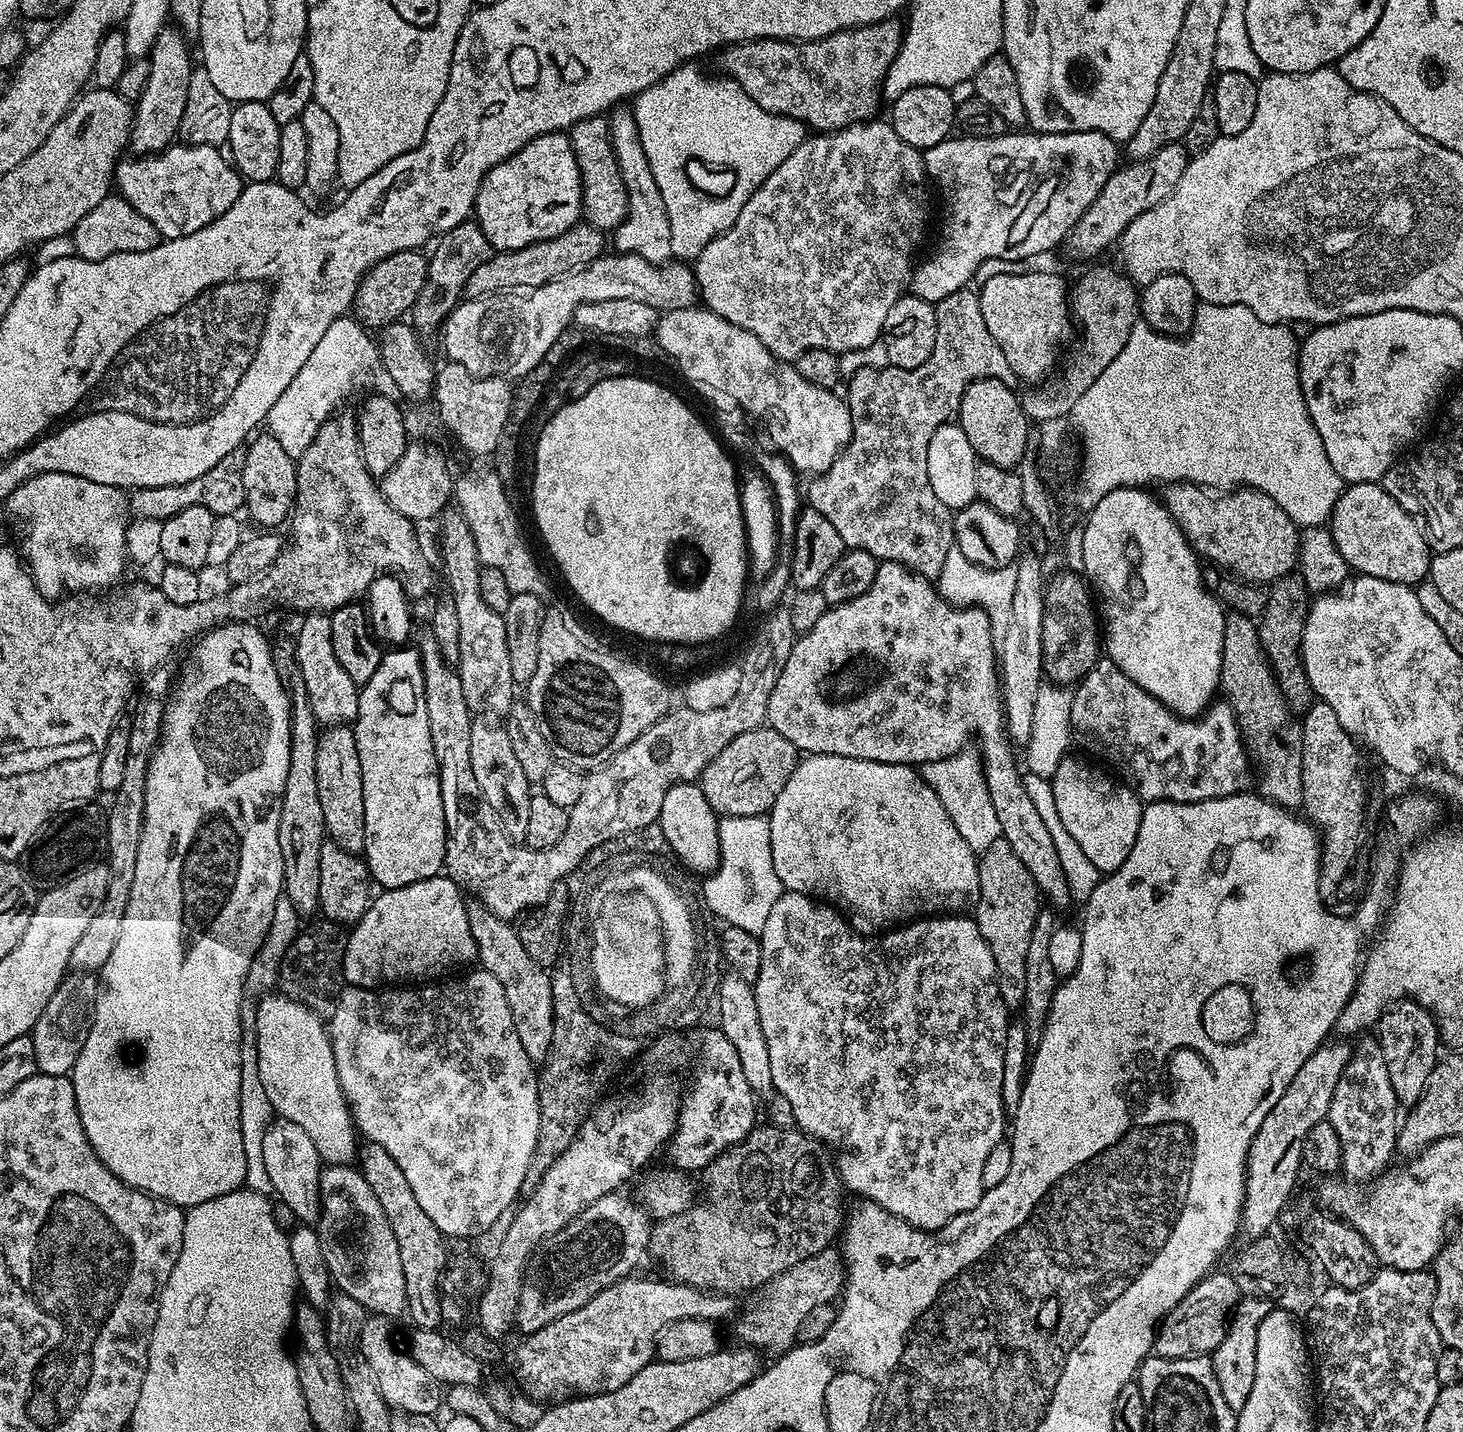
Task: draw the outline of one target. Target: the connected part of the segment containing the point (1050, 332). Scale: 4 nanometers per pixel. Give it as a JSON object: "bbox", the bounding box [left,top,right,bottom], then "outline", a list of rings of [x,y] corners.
{"bbox":[978,271,1073,381],"outline":[[[1059,271],[994,274],[978,288],[986,330],[990,330],[994,342],[998,342],[1002,354],[1006,354],[1006,362],[1010,362],[1010,370],[1014,370],[1017,381],[1047,381],[1061,359],[1060,347],[1067,342],[1071,332],[1073,335],[1070,288],[1064,285],[1060,275]]]}

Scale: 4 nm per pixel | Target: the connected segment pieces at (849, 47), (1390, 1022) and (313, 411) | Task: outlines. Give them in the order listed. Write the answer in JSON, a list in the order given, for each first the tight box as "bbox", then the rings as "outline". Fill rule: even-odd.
[{"bbox":[719,18,906,134],"outline":[[[893,18],[879,20],[877,24],[863,24],[860,28],[843,28],[821,40],[747,40],[745,44],[729,44],[719,53],[720,64],[730,79],[738,82],[762,110],[794,118],[816,134],[837,132],[852,124],[863,124],[879,113],[876,111],[882,103],[884,79],[904,42],[906,28],[898,21]]]},{"bbox":[1378,1000,1438,1109],"outline":[[[1401,1000],[1391,1008],[1384,1009],[1378,1021],[1379,1028],[1378,1039],[1382,1046],[1382,1058],[1386,1058],[1386,1070],[1390,1073],[1390,1086],[1394,1086],[1396,1103],[1401,1109],[1412,1109],[1422,1098],[1431,1072],[1438,1063],[1436,1020],[1415,1000]]]},{"bbox":[266,314,397,458],"outline":[[[345,314],[330,322],[326,334],[322,334],[318,346],[314,346],[310,358],[306,358],[302,370],[294,374],[294,382],[290,382],[290,386],[282,390],[278,402],[270,406],[266,428],[270,435],[278,438],[278,443],[282,445],[282,450],[286,450],[286,454],[294,458],[306,454],[306,448],[310,446],[310,442],[314,442],[318,430],[326,421],[331,420],[339,409],[336,407],[339,406],[340,399],[351,394],[360,371],[368,372],[373,367],[372,384],[376,387],[373,389],[382,396],[397,395],[394,378],[386,374],[383,364],[380,363],[377,341],[368,336],[371,336],[369,329],[365,328],[355,315]]]}]

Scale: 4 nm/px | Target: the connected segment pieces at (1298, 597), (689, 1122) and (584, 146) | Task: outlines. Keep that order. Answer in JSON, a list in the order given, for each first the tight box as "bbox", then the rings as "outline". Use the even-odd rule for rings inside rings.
[{"bbox":[1258,574,1314,710],"outline":[[[1289,574],[1283,576],[1281,580],[1273,580],[1267,589],[1267,594],[1266,610],[1258,618],[1264,657],[1268,659],[1268,665],[1271,666],[1272,673],[1276,676],[1278,686],[1289,708],[1304,710],[1314,700],[1314,693],[1306,678],[1306,670],[1300,657],[1304,617],[1307,616],[1310,607],[1310,593],[1299,575]]]},{"bbox":[670,1030,758,1173],"outline":[[[719,1030],[699,1037],[700,1053],[695,1060],[695,1072],[690,1079],[696,1088],[691,1099],[680,1105],[676,1130],[670,1137],[671,1163],[689,1173],[699,1173],[715,1156],[742,1142],[757,1127],[758,1100],[742,1074],[738,1053],[729,1038]]]},{"bbox":[570,115,628,233],"outline":[[[603,115],[582,118],[571,128],[570,135],[578,174],[582,178],[583,219],[603,233],[611,233],[628,216],[628,195],[622,170],[618,168],[618,158],[614,158],[609,121]]]}]

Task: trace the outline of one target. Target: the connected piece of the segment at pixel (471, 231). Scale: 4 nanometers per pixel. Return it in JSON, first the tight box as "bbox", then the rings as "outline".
{"bbox":[410,219,493,338],"outline":[[[475,219],[464,220],[454,230],[445,232],[435,241],[436,249],[428,256],[428,273],[426,286],[422,286],[422,294],[414,302],[410,313],[410,323],[421,337],[427,338],[431,332],[439,333],[448,315],[456,309],[464,296],[464,283],[486,262],[493,254],[493,246],[482,234],[479,224]]]}

